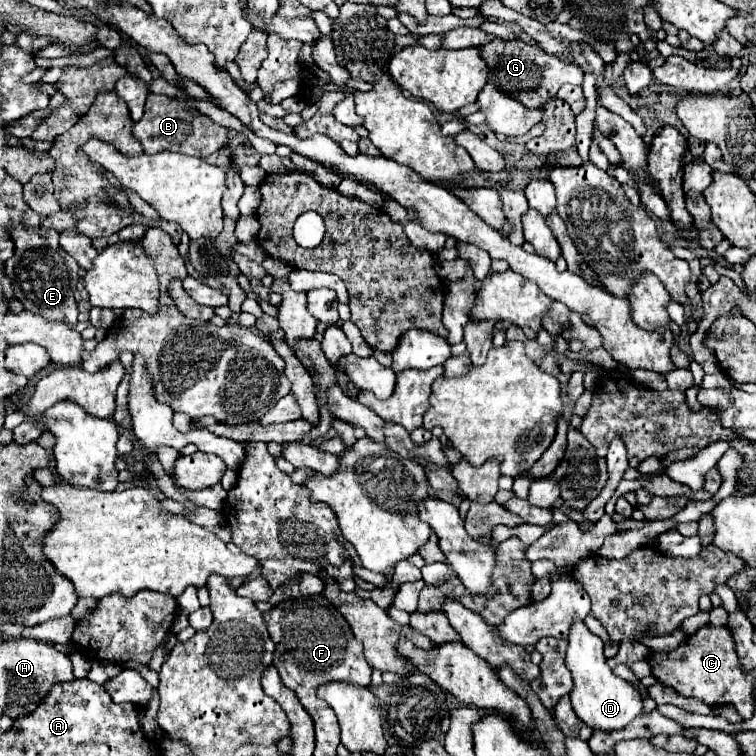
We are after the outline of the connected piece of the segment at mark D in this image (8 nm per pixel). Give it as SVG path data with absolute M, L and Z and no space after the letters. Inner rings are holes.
M575 621L575 625L571 627L565 663L571 669L575 683L571 691L573 711L593 731L605 731L605 733L619 731L627 727L643 711L641 693L631 683L613 675L603 655L603 641L597 635L593 635L583 621Z

